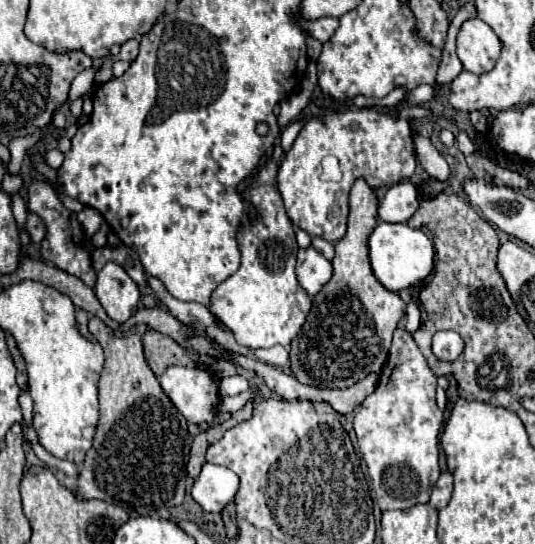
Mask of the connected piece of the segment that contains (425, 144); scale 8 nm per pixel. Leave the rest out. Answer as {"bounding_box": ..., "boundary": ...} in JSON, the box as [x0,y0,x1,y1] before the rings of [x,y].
{"bounding_box":[414,136,450,178],"boundary":[[[416,136],[414,140],[416,144],[416,158],[420,162],[420,166],[430,174],[430,178],[448,178],[450,176],[450,168],[446,164],[446,160],[442,158],[442,154],[432,146],[432,142],[424,136]]]}

